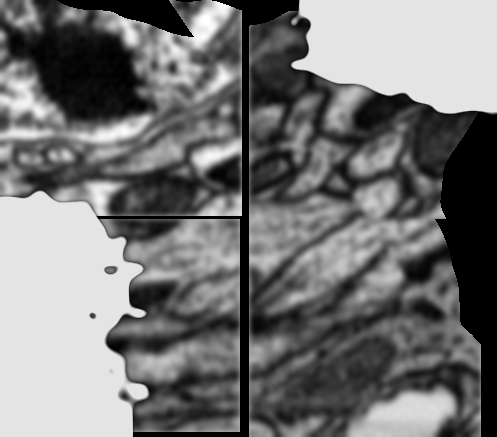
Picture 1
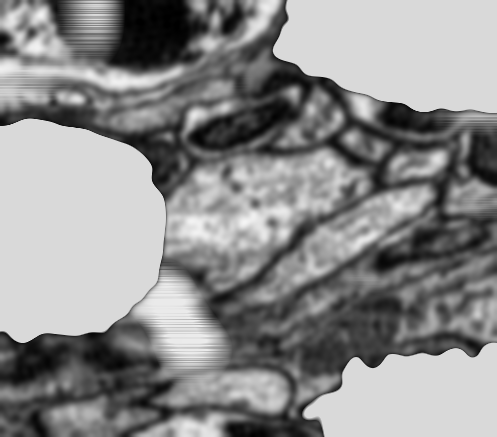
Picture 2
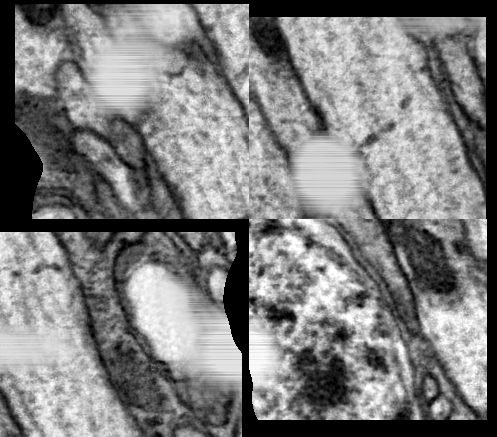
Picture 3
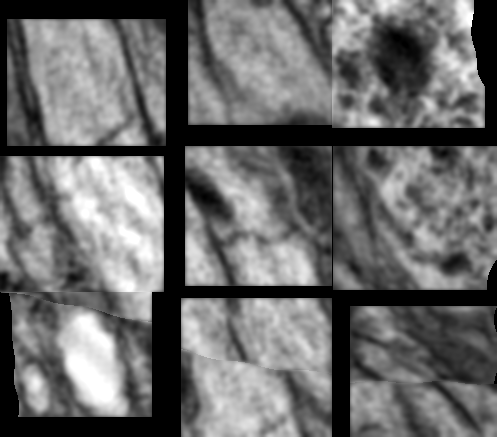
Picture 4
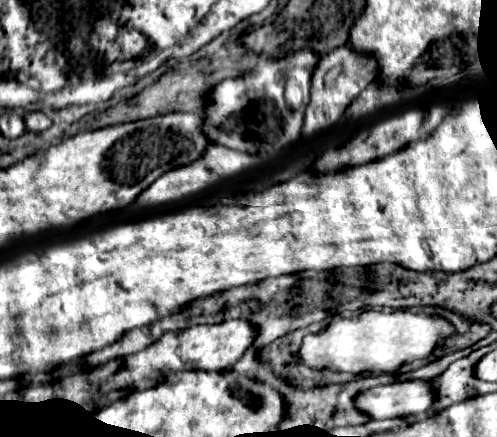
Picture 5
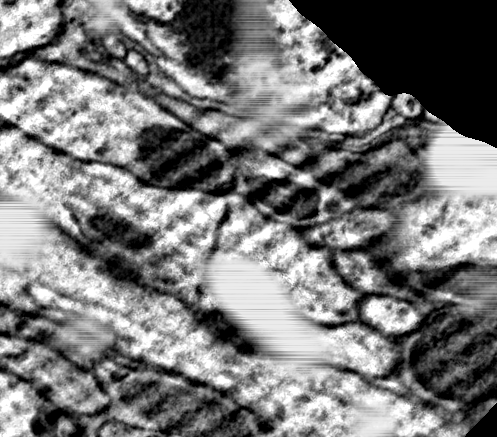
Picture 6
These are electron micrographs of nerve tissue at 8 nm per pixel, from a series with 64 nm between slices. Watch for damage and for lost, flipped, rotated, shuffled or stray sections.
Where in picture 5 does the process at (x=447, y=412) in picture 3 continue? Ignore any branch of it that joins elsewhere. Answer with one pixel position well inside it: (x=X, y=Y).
(x=12, y=126)

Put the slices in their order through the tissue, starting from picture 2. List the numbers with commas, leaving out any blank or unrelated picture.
2, 1, 6, 5, 4, 3

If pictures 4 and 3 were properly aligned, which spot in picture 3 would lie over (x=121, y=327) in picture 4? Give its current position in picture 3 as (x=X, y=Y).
(x=133, y=343)

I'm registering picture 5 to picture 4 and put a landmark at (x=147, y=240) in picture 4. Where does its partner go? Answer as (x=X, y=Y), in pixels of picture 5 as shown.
(x=230, y=239)

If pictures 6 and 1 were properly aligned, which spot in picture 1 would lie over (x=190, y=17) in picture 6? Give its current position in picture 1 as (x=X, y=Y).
(x=62, y=90)

